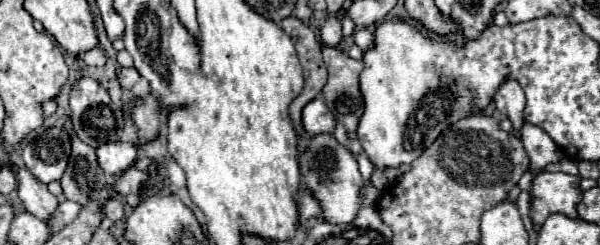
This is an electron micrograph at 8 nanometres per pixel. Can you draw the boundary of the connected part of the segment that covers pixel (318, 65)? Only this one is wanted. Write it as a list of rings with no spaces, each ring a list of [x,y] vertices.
[[[289,16],[281,22],[281,28],[293,40],[297,54],[299,54],[299,60],[301,60],[301,66],[303,66],[303,74],[305,74],[305,88],[291,102],[291,108],[289,108],[295,130],[301,134],[303,132],[301,110],[307,102],[311,102],[313,98],[317,98],[317,94],[321,94],[321,90],[327,82],[327,68],[325,68],[323,58],[321,58],[321,44],[307,22],[301,22],[299,18]]]

